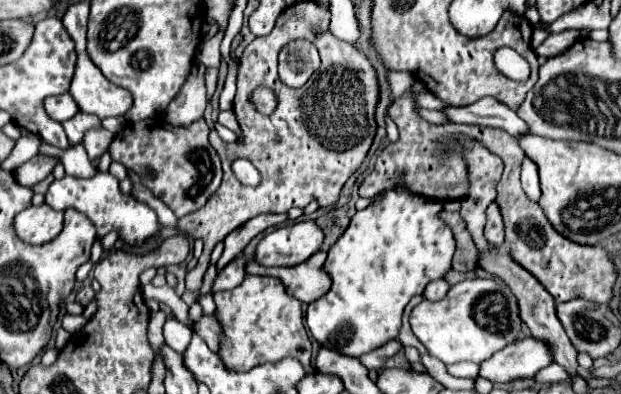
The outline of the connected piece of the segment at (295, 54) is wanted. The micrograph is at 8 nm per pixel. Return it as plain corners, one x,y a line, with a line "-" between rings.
292,41
280,51
278,73
288,87
302,87
320,67
320,57
310,41

